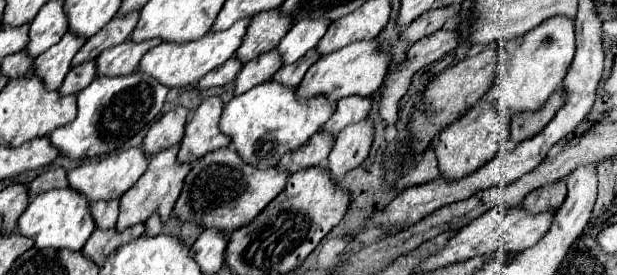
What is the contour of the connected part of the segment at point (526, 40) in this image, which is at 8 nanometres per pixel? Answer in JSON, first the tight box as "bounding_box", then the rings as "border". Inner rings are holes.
{"bounding_box":[485,16,575,114],"border":[[[553,16],[525,36],[499,42],[499,46],[503,68],[485,98],[499,102],[501,108],[507,108],[511,114],[523,110],[537,110],[563,84],[563,78],[575,54],[575,20],[567,20],[565,16]]]}

